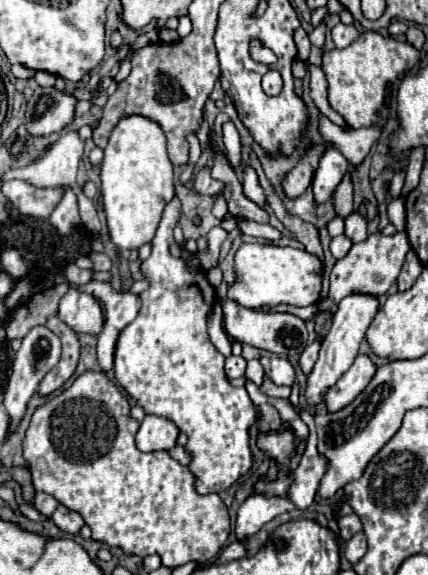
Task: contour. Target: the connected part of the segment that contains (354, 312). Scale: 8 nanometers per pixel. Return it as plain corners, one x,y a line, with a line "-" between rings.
353,292
337,304
337,312
333,314
333,324
321,342
317,364
315,364
313,372
307,376
307,400
309,400
309,404
321,402
327,388
331,384
335,384
335,380
339,380
339,376
343,372
347,372
347,368
353,364
357,350
359,350
359,344
365,338
367,326
371,324
371,320
377,314
377,308
379,308
379,298
373,294
361,294
361,292

